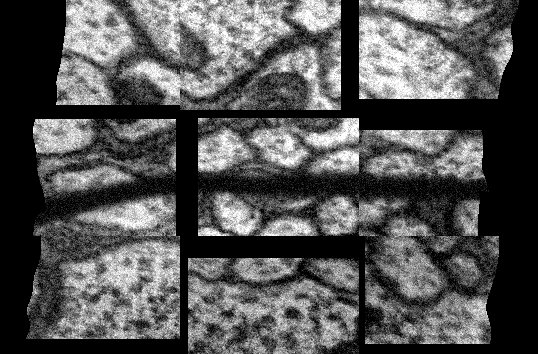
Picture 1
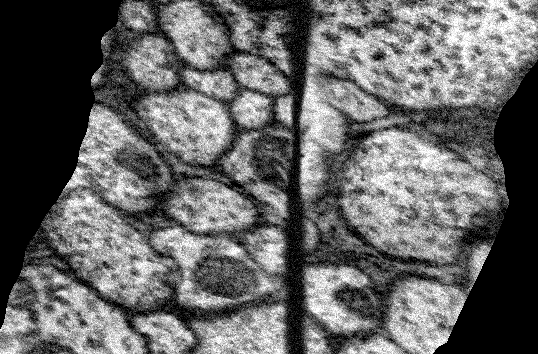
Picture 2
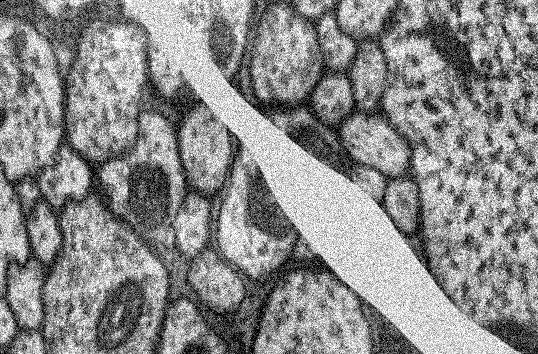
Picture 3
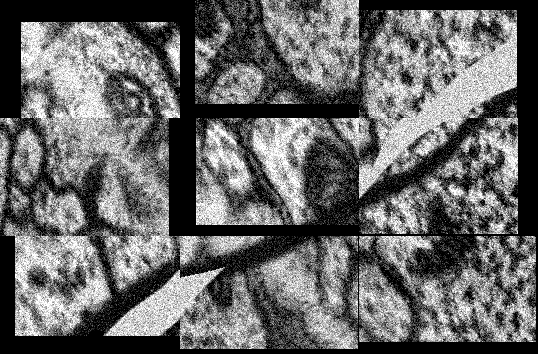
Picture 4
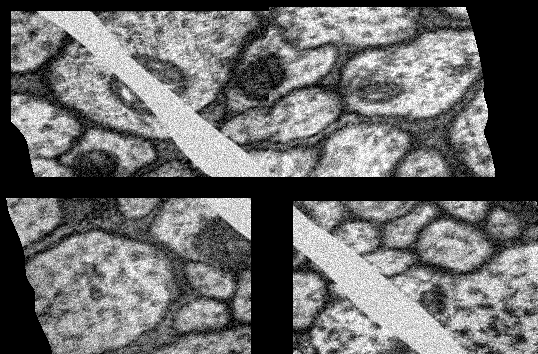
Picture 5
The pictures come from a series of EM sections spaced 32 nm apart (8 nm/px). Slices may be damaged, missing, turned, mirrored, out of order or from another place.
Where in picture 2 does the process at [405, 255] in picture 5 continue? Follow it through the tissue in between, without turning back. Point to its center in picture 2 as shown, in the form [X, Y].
[255, 73]

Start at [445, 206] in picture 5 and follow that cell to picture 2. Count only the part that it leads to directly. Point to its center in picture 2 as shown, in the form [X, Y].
[149, 61]

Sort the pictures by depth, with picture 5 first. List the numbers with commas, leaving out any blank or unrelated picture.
5, 4, 3, 1, 2

